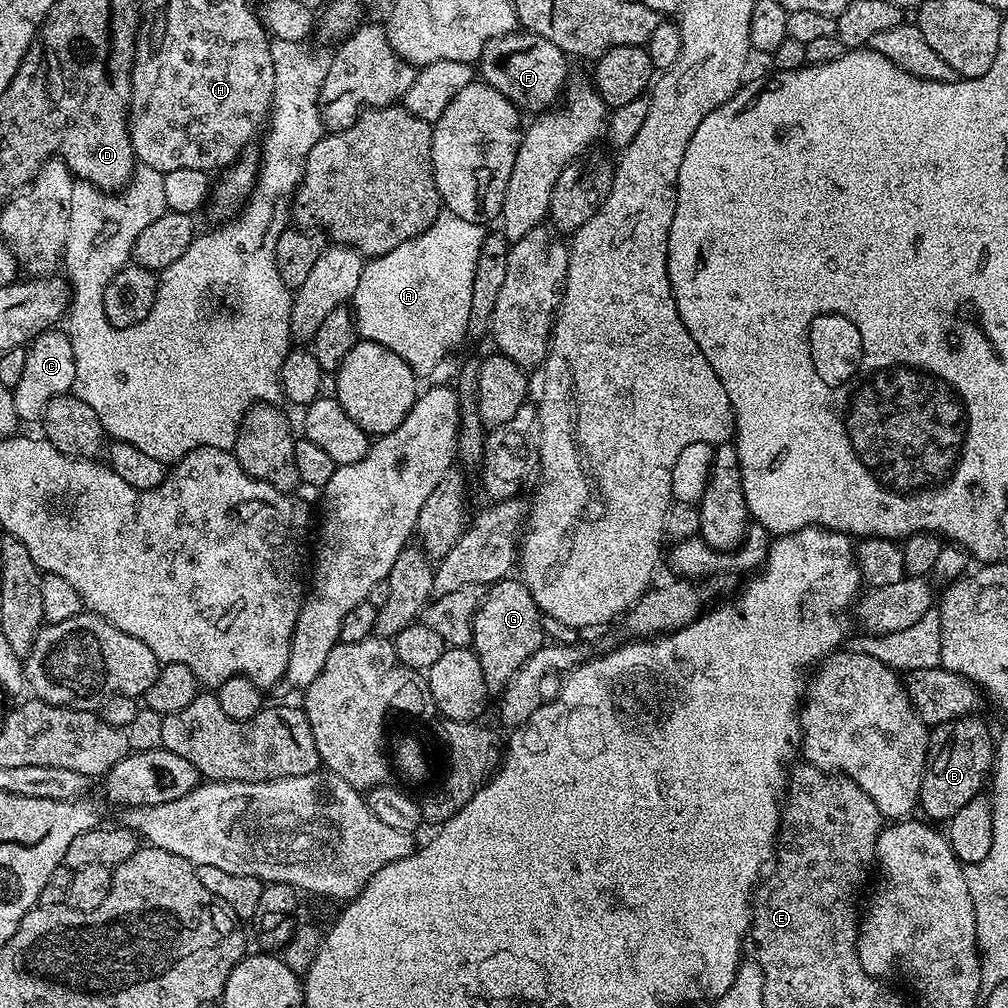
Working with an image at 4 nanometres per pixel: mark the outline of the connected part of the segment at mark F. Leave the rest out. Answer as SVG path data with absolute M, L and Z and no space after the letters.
M517 30L486 45L478 61L478 72L484 75L483 83L498 90L498 94L506 94L521 113L539 114L549 111L561 99L570 80L568 64L569 57L554 42L546 42L546 38L533 32Z

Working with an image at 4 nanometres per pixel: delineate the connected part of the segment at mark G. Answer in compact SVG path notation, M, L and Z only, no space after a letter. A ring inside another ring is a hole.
M505 578L485 591L472 622L471 649L482 666L482 678L489 693L503 692L514 674L540 648L545 647L544 620L523 579Z

